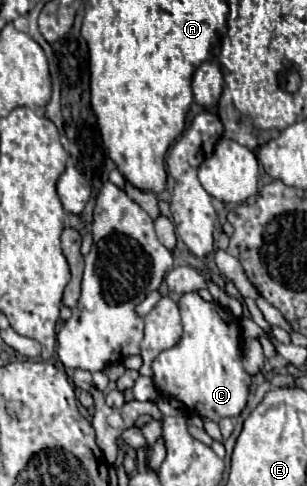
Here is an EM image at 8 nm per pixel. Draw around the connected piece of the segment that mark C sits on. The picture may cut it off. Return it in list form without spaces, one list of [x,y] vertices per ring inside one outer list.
[[[184,293],[178,301],[180,305],[180,315],[182,315],[182,327],[184,327],[184,335],[178,341],[178,345],[174,345],[172,349],[162,351],[154,363],[154,381],[156,387],[160,389],[160,393],[164,395],[172,395],[178,401],[182,401],[190,413],[200,415],[202,419],[208,417],[212,421],[220,421],[222,417],[234,417],[238,415],[244,405],[246,405],[246,397],[248,397],[248,385],[250,385],[250,375],[246,373],[246,369],[242,367],[242,355],[240,355],[240,329],[230,329],[230,315],[228,311],[224,311],[218,303],[208,303],[204,301],[198,293]]]

